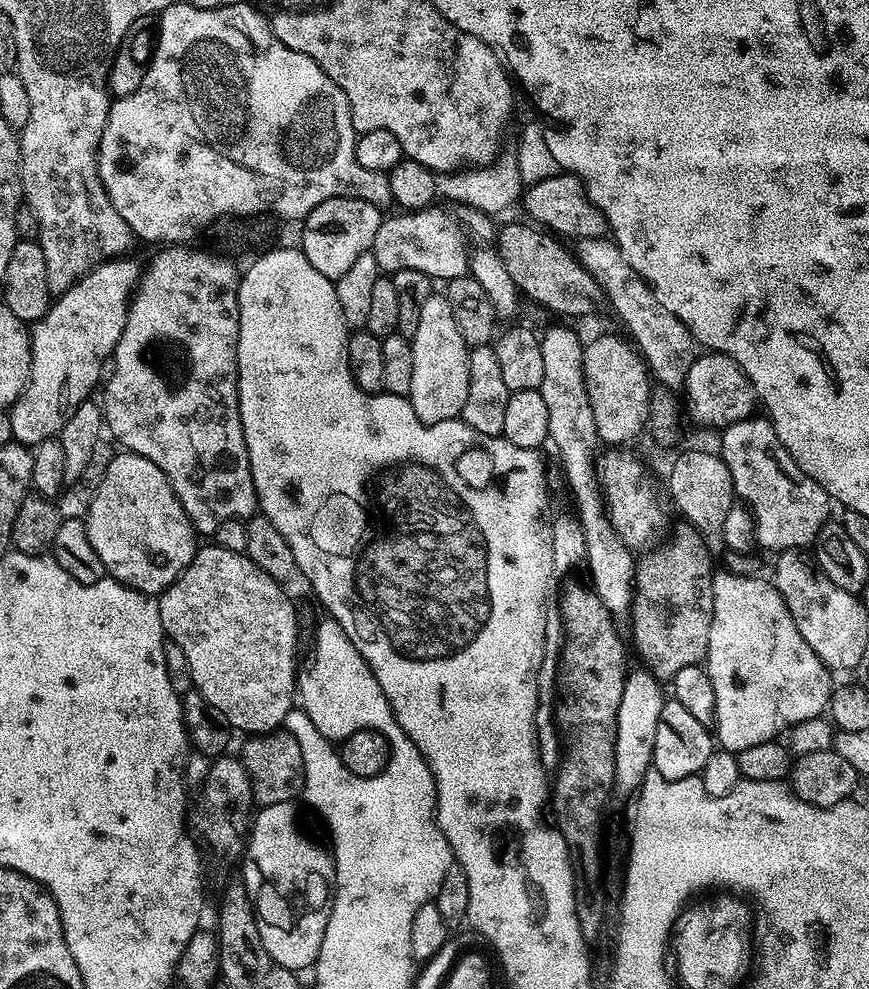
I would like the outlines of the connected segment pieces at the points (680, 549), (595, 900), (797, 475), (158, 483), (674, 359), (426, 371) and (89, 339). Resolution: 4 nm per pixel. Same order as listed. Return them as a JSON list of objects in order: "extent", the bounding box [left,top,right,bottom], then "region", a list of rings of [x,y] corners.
[{"extent":[630,522,714,682],"region":[[[680,522],[668,544],[660,544],[653,552],[636,560],[634,591],[630,603],[632,612],[632,636],[636,639],[636,652],[644,659],[643,667],[660,682],[671,681],[678,670],[685,666],[703,665],[708,659],[710,626],[714,614],[712,578],[714,567],[708,557],[705,537],[687,522]]]},{"extent":[550,583,626,942],"region":[[[587,583],[568,584],[560,592],[560,620],[564,623],[564,649],[560,652],[560,665],[556,668],[556,688],[560,691],[560,697],[556,700],[556,724],[561,728],[560,736],[564,739],[564,753],[560,756],[560,765],[556,768],[556,780],[550,784],[550,804],[556,807],[555,827],[562,833],[568,843],[568,853],[572,863],[572,872],[576,875],[576,889],[574,890],[574,910],[578,914],[578,926],[585,941],[593,942],[600,936],[600,931],[604,928],[604,896],[600,890],[600,875],[604,872],[604,860],[600,857],[600,828],[596,823],[599,822],[600,807],[607,802],[608,796],[612,792],[612,783],[614,782],[614,746],[616,745],[616,715],[618,706],[622,702],[622,690],[624,689],[624,680],[626,669],[624,670],[624,644],[620,641],[620,636],[616,633],[616,624],[612,621],[613,613],[600,601],[595,592]]]},{"extent":[718,418,830,554],"region":[[[767,418],[756,419],[739,420],[723,429],[719,433],[718,454],[724,459],[730,470],[730,478],[736,496],[752,511],[752,517],[756,523],[757,545],[761,549],[763,547],[769,548],[772,554],[785,552],[788,548],[807,549],[807,544],[808,547],[815,545],[816,536],[822,530],[822,526],[829,523],[828,504],[830,505],[830,497],[828,491],[822,486],[818,486],[818,482],[814,482],[814,478],[807,476],[796,465],[794,458],[790,458],[786,446],[782,446],[778,434],[774,430],[771,420]]]},{"extent":[86,450,198,594],"region":[[[127,450],[117,451],[110,466],[106,466],[106,474],[98,490],[87,504],[86,523],[90,543],[94,545],[94,550],[98,550],[98,558],[102,558],[105,573],[118,583],[139,592],[159,594],[165,592],[184,573],[186,566],[190,566],[198,547],[198,533],[182,502],[174,494],[166,474],[162,474],[162,470],[158,470],[158,466],[150,462],[150,458],[142,458]]]},{"extent":[574,238,698,390],"region":[[[586,238],[585,240],[577,240],[574,244],[574,255],[579,260],[580,265],[596,279],[596,284],[601,290],[603,299],[612,303],[612,308],[616,311],[617,318],[624,323],[625,330],[623,329],[623,331],[627,333],[631,343],[638,349],[648,367],[649,373],[654,377],[655,383],[673,390],[683,389],[686,382],[686,374],[698,355],[698,345],[690,334],[690,330],[682,321],[674,318],[674,314],[665,311],[665,308],[659,302],[659,298],[652,292],[651,285],[633,270],[630,262],[626,262],[622,250],[611,239]]]},{"extent":[408,294,470,424],"region":[[[433,294],[422,305],[422,318],[418,330],[410,337],[414,350],[414,382],[410,382],[408,399],[412,402],[414,414],[424,424],[437,424],[455,420],[460,415],[462,406],[466,406],[466,390],[470,387],[470,366],[468,365],[469,347],[458,334],[458,322],[454,322],[454,310],[450,310],[447,295]]]},{"extent":[10,258,142,446],"region":[[[117,258],[91,268],[74,286],[59,293],[48,306],[48,313],[31,325],[32,361],[30,378],[20,397],[10,409],[12,418],[12,439],[15,443],[35,446],[59,437],[62,426],[70,422],[70,414],[93,395],[92,387],[99,385],[106,365],[111,361],[122,330],[126,326],[130,297],[142,275],[141,265],[129,258]]]}]

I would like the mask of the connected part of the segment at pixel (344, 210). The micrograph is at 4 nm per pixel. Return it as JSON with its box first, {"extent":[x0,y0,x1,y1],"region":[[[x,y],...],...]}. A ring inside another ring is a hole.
{"extent":[298,198,382,282],"region":[[[330,198],[304,217],[300,232],[298,247],[306,254],[310,266],[318,270],[318,274],[326,274],[333,282],[342,278],[346,270],[357,258],[362,258],[364,252],[371,249],[374,242],[374,234],[378,234],[378,226],[382,219],[381,209],[376,208],[370,202],[362,202],[358,198]]]}

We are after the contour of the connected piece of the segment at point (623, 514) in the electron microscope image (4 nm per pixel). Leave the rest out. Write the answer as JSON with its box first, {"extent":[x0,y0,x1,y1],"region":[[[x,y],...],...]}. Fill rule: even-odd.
{"extent":[596,450,660,546],"region":[[[608,450],[599,457],[596,475],[604,493],[604,502],[614,530],[629,546],[637,546],[650,539],[660,524],[660,504],[656,501],[656,492],[644,473],[644,468],[631,456],[628,450]],[[605,455],[605,456],[604,456]]]}

